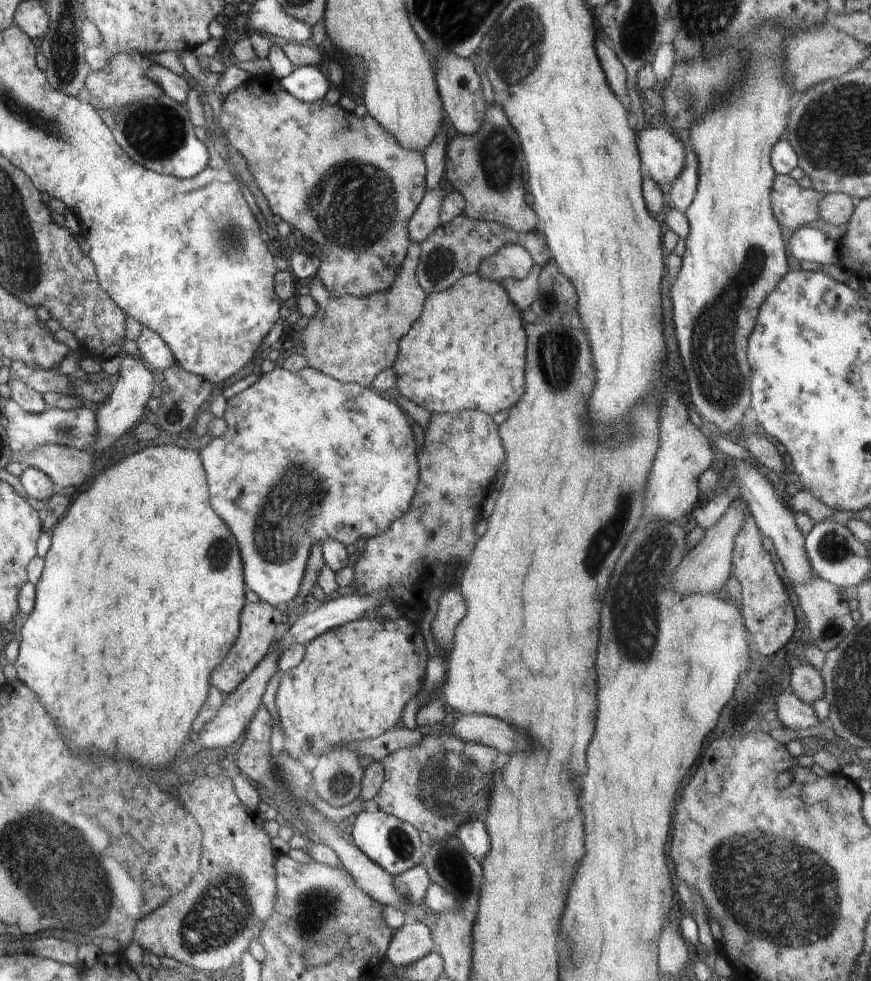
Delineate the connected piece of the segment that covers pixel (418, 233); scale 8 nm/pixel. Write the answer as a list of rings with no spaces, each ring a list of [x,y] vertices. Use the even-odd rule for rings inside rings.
[[[440,187],[426,191],[422,202],[409,220],[410,242],[422,244],[440,226],[440,208],[443,196]]]

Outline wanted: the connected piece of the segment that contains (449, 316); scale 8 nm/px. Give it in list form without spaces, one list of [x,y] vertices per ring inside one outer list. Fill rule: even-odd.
[[[468,274],[448,290],[427,296],[422,316],[416,320],[416,328],[412,326],[410,332],[400,339],[400,350],[392,366],[396,374],[395,390],[432,413],[476,408],[494,415],[518,404],[524,394],[526,332],[520,310],[512,304],[502,284]]]

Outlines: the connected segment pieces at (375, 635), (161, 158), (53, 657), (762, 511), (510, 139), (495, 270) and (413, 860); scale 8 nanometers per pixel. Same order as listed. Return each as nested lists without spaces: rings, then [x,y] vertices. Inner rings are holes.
[[[402,616],[398,620],[382,620],[382,640],[380,620],[372,618],[328,630],[306,644],[306,656],[296,668],[283,671],[275,699],[280,726],[286,736],[300,746],[303,754],[317,759],[336,745],[351,743],[350,740],[356,742],[362,738],[378,738],[387,730],[396,728],[406,702],[426,682],[424,666],[428,657],[422,632]]]
[[[165,94],[148,101],[132,102],[116,110],[113,136],[122,150],[152,172],[190,180],[208,166],[208,150],[196,136],[197,128],[190,122],[186,104],[178,104]]]
[[[172,444],[148,446],[132,454],[130,458],[114,464],[112,468],[104,470],[102,474],[98,472],[93,477],[90,488],[74,497],[68,505],[68,511],[55,524],[55,528],[52,528],[52,544],[44,557],[44,568],[40,580],[35,584],[34,608],[22,628],[17,630],[20,650],[13,665],[20,682],[29,686],[29,689],[34,692],[38,690],[38,694],[42,694],[42,702],[50,706],[50,714],[54,714],[54,718],[58,718],[58,722],[66,726],[66,738],[70,738],[70,746],[74,746],[78,754],[84,750],[88,752],[96,750],[106,756],[134,758],[144,764],[156,764],[160,766],[160,770],[173,769],[176,768],[179,758],[183,756],[183,746],[186,742],[194,740],[194,731],[190,728],[190,724],[196,720],[200,708],[208,698],[206,694],[211,687],[208,676],[218,664],[222,664],[222,660],[234,646],[240,634],[240,620],[238,620],[240,610],[247,603],[245,597],[247,588],[238,542],[230,532],[230,528],[226,526],[226,522],[210,508],[208,500],[210,498],[208,498],[206,476],[204,476],[204,468],[198,452],[182,450]]]
[[[729,458],[726,460],[725,472],[725,482],[732,480],[738,486],[740,496],[746,498],[748,510],[753,515],[761,534],[774,544],[776,554],[780,558],[782,566],[784,566],[784,572],[786,572],[788,580],[793,584],[808,584],[814,578],[815,572],[812,570],[810,562],[808,562],[804,546],[805,538],[802,536],[802,532],[798,530],[796,515],[792,508],[778,497],[772,482],[752,463],[746,464],[740,458]]]
[[[486,102],[482,128],[476,134],[454,132],[447,145],[446,178],[458,194],[466,199],[462,215],[472,220],[494,221],[521,236],[540,227],[539,218],[527,203],[522,184],[522,148],[516,130],[494,102]]]
[[[522,243],[506,244],[490,258],[484,258],[479,264],[477,274],[492,280],[517,278],[522,280],[530,274],[534,266],[533,258]]]
[[[379,809],[374,812],[364,810],[358,813],[355,822],[349,825],[345,829],[348,838],[356,845],[356,848],[393,877],[421,864],[425,848],[419,830],[411,824]]]

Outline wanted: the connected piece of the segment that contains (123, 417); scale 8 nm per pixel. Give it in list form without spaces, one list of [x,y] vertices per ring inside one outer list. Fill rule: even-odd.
[[[127,355],[122,360],[118,376],[113,382],[111,397],[104,404],[95,407],[98,430],[96,430],[96,442],[94,442],[94,451],[92,451],[94,455],[106,450],[106,446],[114,444],[124,432],[128,432],[132,426],[138,426],[143,420],[146,402],[156,386],[154,373],[150,372],[150,369],[145,367],[140,359],[132,358],[132,355]]]

